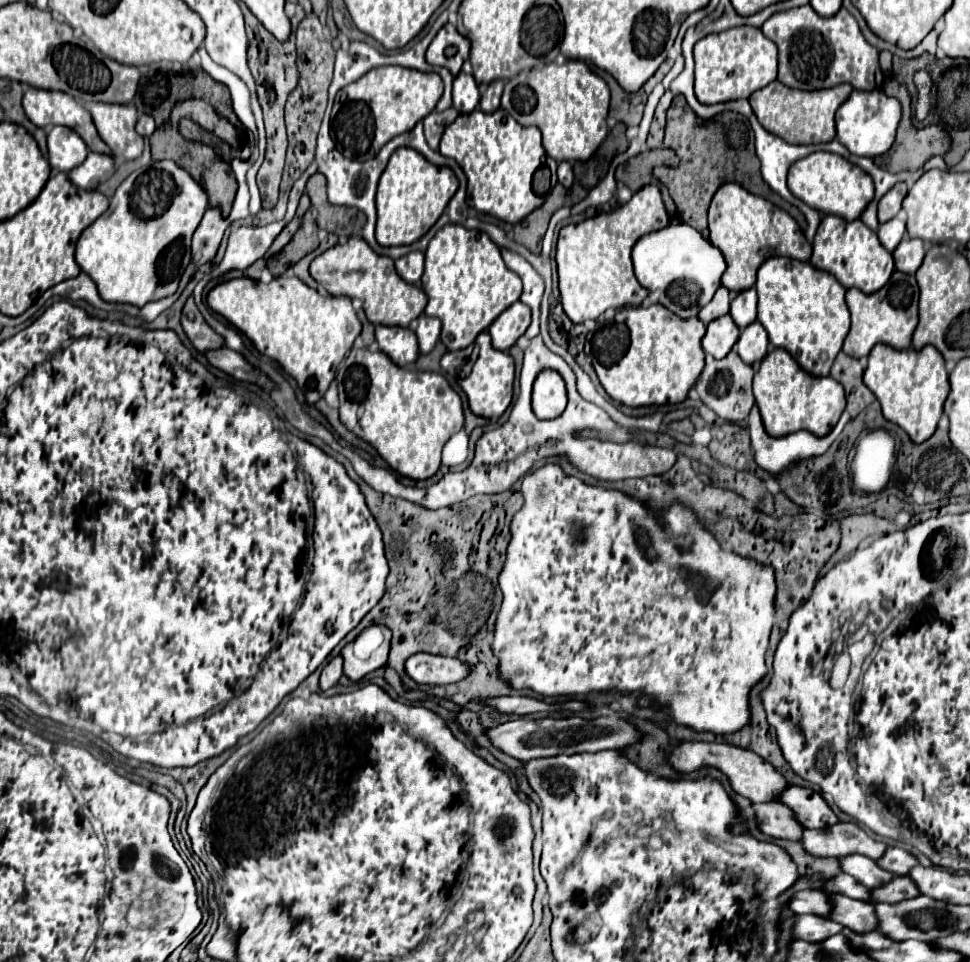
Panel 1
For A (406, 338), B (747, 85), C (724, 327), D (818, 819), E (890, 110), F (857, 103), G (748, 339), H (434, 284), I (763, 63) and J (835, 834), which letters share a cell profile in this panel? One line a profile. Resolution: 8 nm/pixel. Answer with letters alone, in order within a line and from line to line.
A
B I
C
D
E F
G
H
J

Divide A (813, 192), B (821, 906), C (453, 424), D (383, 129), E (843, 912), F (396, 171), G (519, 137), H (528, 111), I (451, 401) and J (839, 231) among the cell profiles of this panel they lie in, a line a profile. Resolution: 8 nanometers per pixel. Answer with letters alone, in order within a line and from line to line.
A
B
C I
D
E
F
G
H
J

